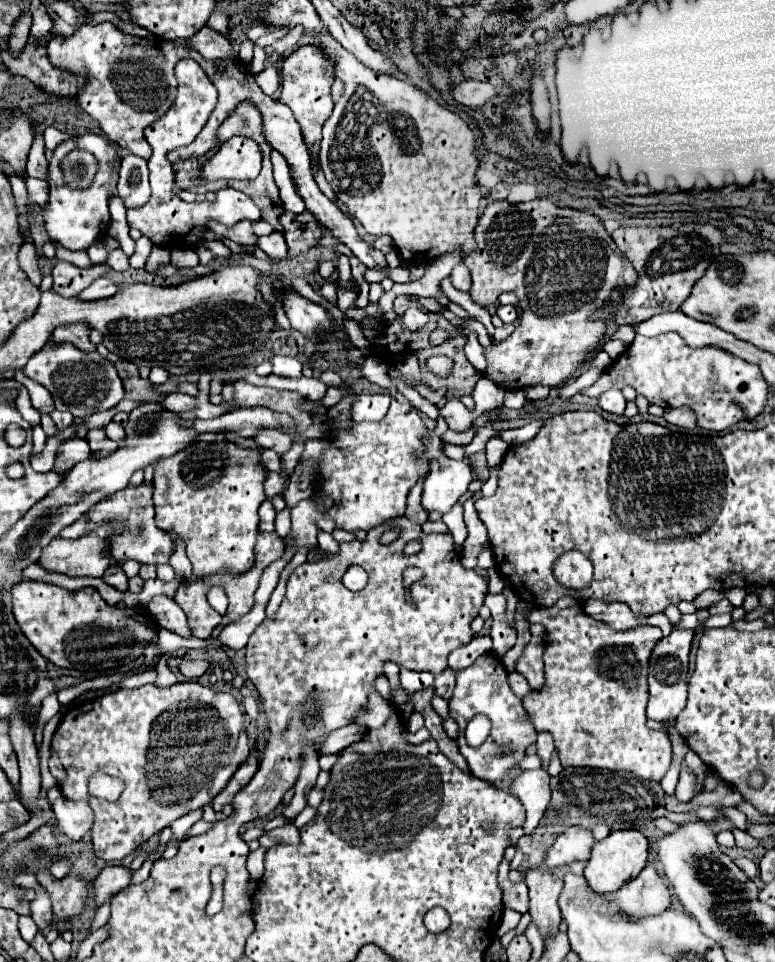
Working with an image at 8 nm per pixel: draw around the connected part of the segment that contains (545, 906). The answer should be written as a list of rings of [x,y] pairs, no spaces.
[[[537,868],[527,872],[525,884],[529,886],[531,896],[531,904],[527,910],[527,914],[531,914],[531,924],[537,926],[543,940],[553,938],[559,932],[561,924],[557,896],[563,888],[563,880],[553,878],[545,868]]]

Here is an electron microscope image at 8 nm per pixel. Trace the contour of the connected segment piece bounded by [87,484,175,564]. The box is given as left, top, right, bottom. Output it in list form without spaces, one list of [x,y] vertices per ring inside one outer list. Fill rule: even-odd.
[[[141,484],[139,488],[127,486],[125,490],[117,492],[115,496],[109,496],[107,500],[101,500],[99,504],[95,504],[95,508],[91,508],[87,512],[89,516],[89,524],[87,524],[87,532],[93,530],[93,526],[101,524],[101,522],[109,522],[113,520],[113,524],[117,526],[117,534],[111,538],[111,556],[113,560],[137,560],[141,564],[167,564],[169,556],[175,550],[175,544],[171,540],[171,536],[167,532],[163,532],[161,528],[157,528],[155,524],[155,512],[153,512],[153,502],[151,502],[151,486]]]

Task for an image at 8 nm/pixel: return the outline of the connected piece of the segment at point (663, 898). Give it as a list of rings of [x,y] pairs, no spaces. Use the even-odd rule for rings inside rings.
[[[653,864],[645,866],[641,874],[629,880],[623,888],[611,894],[613,902],[625,916],[631,918],[645,918],[655,916],[671,904],[671,894],[667,884],[659,878]]]

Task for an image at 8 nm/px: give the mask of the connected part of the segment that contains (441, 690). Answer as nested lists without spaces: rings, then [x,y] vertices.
[[[445,668],[443,672],[439,672],[439,676],[435,676],[435,692],[445,700],[451,698],[453,686],[455,686],[455,672],[451,668]]]

